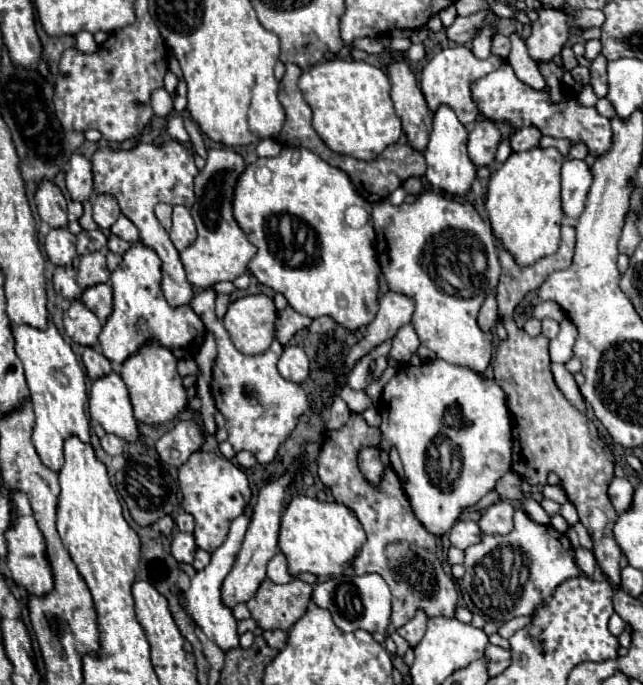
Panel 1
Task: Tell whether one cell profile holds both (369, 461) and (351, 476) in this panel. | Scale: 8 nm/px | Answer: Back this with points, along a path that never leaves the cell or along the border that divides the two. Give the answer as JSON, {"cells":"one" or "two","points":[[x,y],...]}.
{"cells":"two","points":[[379,444],[377,446],[361,447],[357,455],[357,465],[359,466],[359,471],[361,471],[363,477],[372,485]]}

